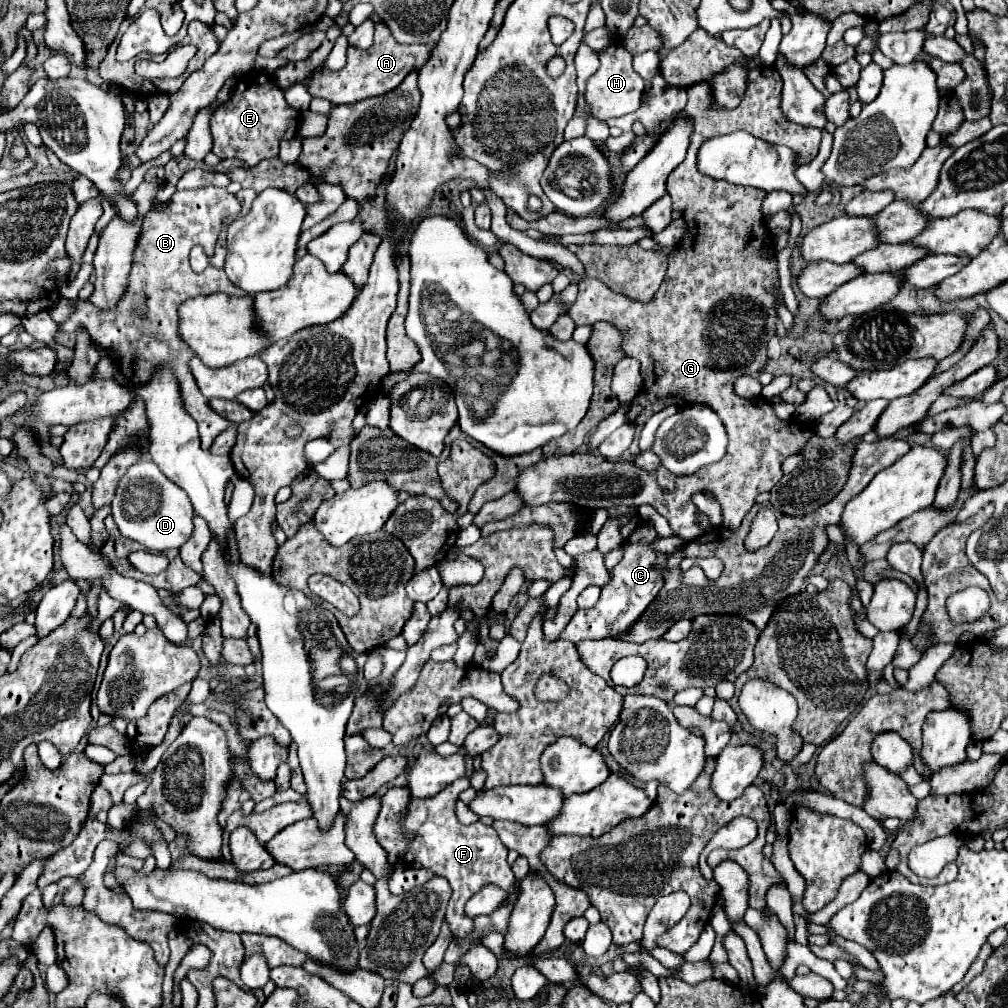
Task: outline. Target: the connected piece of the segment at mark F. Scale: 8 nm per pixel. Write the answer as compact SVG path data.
M462 777L434 797L412 799L410 807L408 807L408 815L404 819L404 825L418 833L418 837L414 839L414 843L410 845L410 849L406 853L408 867L412 867L412 869L426 867L434 875L446 877L454 889L452 899L448 903L448 911L446 911L446 923L450 927L452 937L456 937L456 939L464 939L470 933L474 933L474 919L466 915L464 907L466 907L466 901L472 895L476 895L482 887L494 883L500 889L508 891L512 901L516 899L516 893L512 891L516 879L514 879L510 865L506 863L508 849L500 843L500 837L496 835L496 831L484 823L462 825L456 817L458 795L462 791L466 791L468 787L470 787L468 779Z

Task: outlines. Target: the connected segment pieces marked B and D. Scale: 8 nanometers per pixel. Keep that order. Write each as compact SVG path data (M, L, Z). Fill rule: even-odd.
M202 187L190 191L176 191L166 209L150 211L144 217L144 233L134 251L132 271L128 279L130 285L118 307L114 311L100 311L92 303L76 303L74 313L58 325L58 333L76 333L80 327L84 327L96 343L120 355L120 369L134 385L146 383L152 371L158 367L158 363L172 363L172 369L180 379L184 407L198 423L200 441L204 449L212 445L214 437L220 431L234 427L234 423L216 415L216 411L210 411L208 399L200 395L196 379L192 379L192 371L188 371L188 359L192 359L194 355L192 351L188 351L188 343L184 345L184 341L180 339L176 319L180 303L194 299L196 295L228 291L230 295L242 295L242 291L232 283L228 289L228 277L224 269L206 267L202 273L194 273L188 263L188 255L196 245L206 245L206 253L212 255L224 219L234 217L238 213L240 203L226 189ZM152 337L156 337L158 341L152 341Z
M150 459L136 463L120 479L112 501L112 515L124 537L142 543L150 551L162 553L168 549L180 549L192 535L194 509L188 495L180 491L176 483L168 481Z

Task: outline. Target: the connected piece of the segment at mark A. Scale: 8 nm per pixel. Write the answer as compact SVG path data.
M376 23L376 33L374 33L374 45L368 51L358 51L348 47L348 61L346 67L342 67L340 71L330 71L330 69L322 69L318 73L314 73L310 77L310 93L312 97L324 97L332 103L344 103L344 105L352 105L370 97L378 97L384 95L392 89L396 89L404 77L412 71L420 71L420 67L424 67L424 63L428 61L428 55L432 53L432 47L436 47L436 43L422 43L422 45L400 45L388 27L384 23Z

